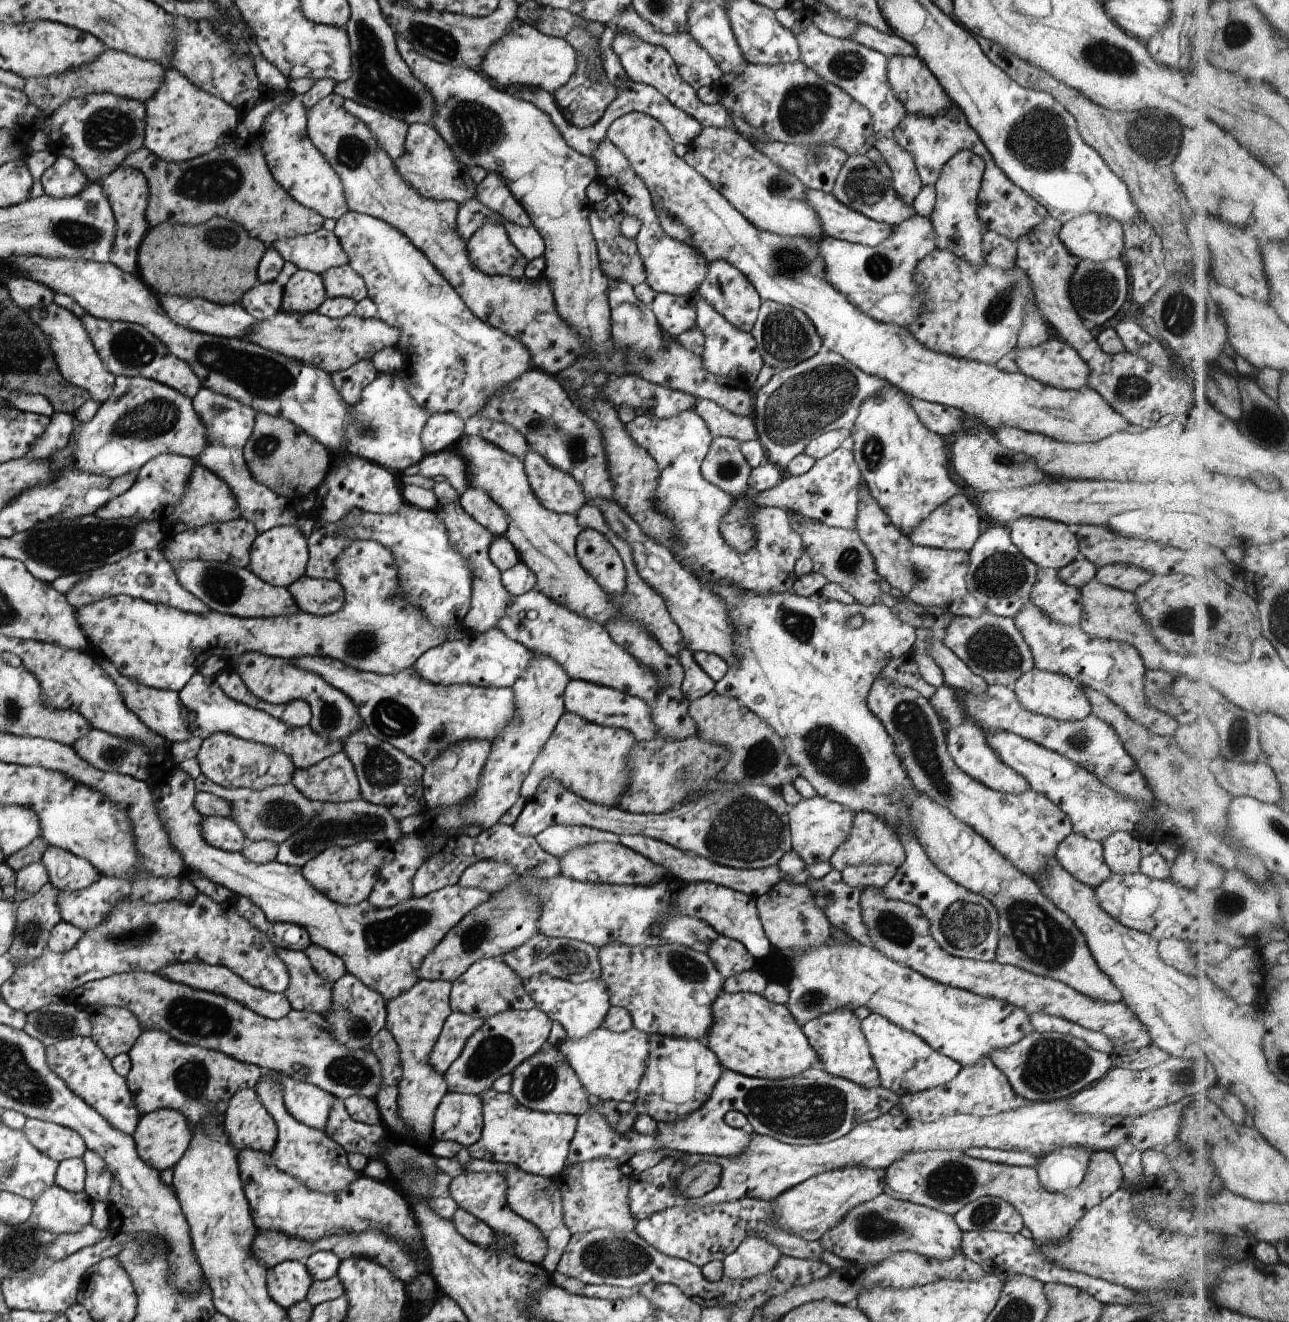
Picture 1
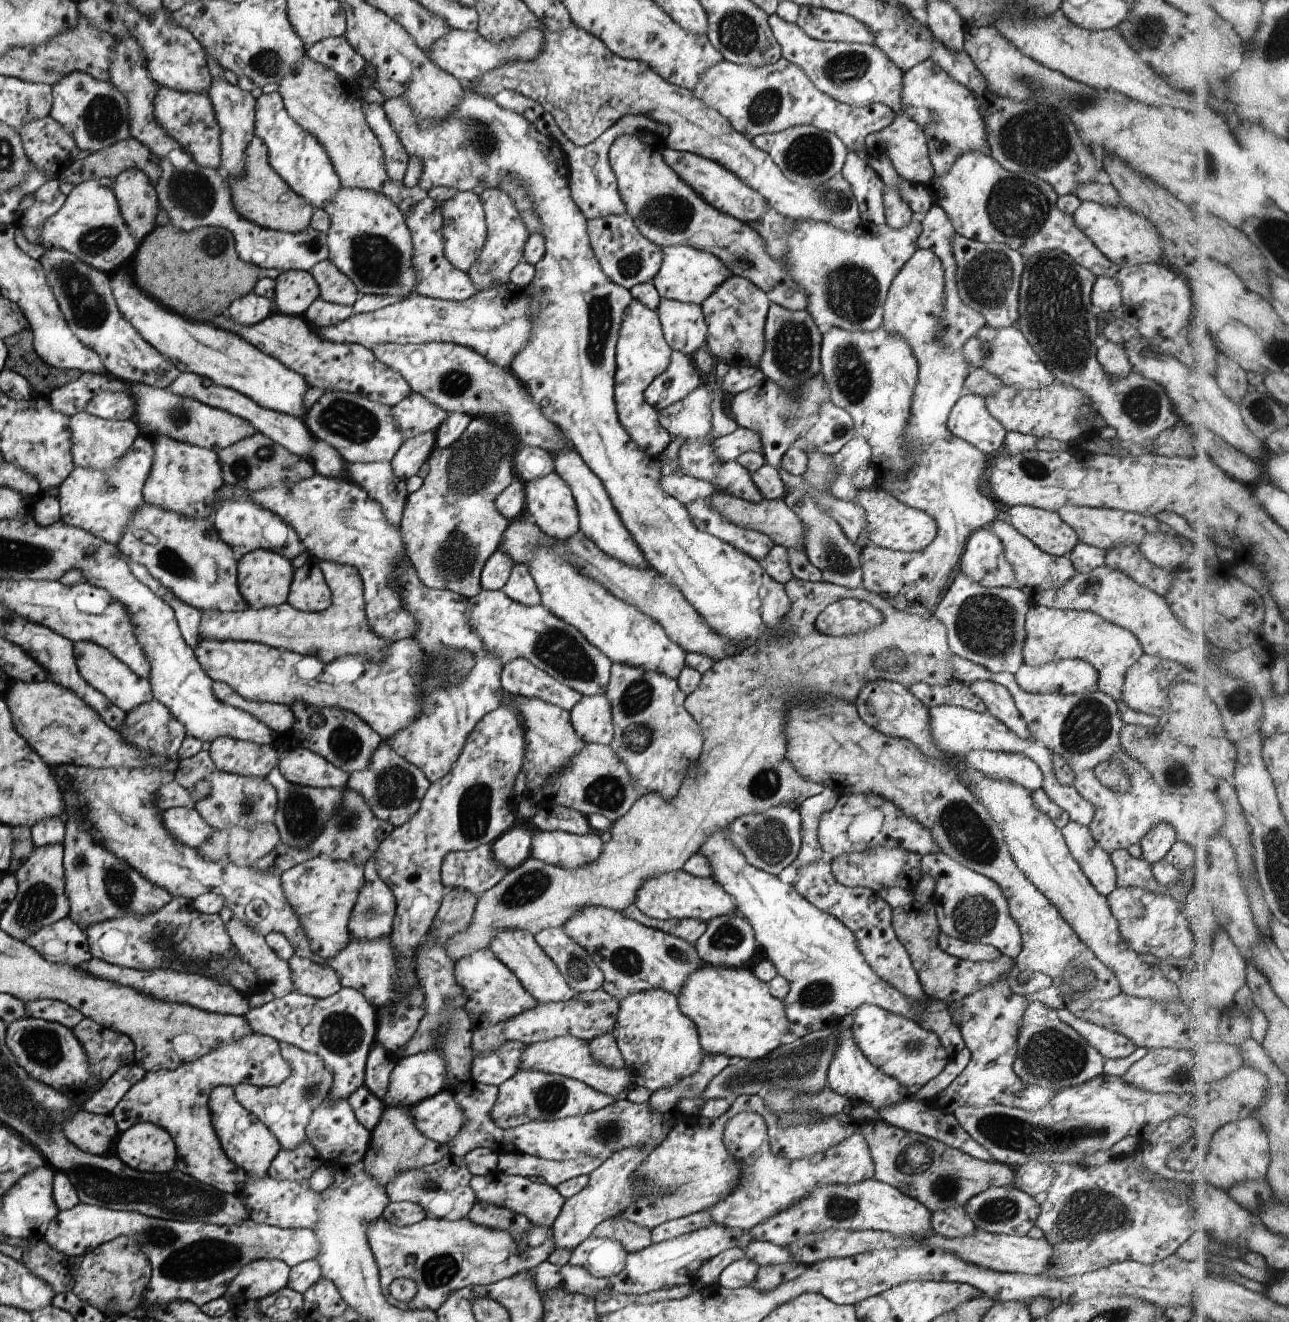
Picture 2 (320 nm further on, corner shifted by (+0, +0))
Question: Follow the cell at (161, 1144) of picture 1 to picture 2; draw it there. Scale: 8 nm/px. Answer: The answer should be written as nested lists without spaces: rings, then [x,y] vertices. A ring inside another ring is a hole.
[[[137,1123],[119,1133],[111,1152],[133,1170],[143,1173],[166,1173],[175,1170],[176,1147],[162,1127]]]

